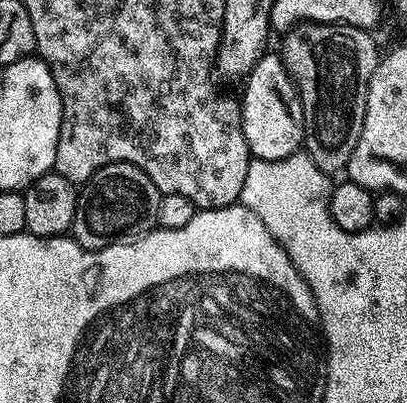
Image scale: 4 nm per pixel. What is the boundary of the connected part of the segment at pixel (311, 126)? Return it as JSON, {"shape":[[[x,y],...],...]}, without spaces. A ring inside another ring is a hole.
{"shape":[[[299,23],[290,31],[284,32],[279,48],[281,59],[285,63],[285,67],[289,70],[289,75],[293,82],[297,84],[297,91],[301,94],[301,104],[303,105],[303,117],[305,118],[305,141],[304,150],[310,159],[315,161],[315,165],[320,171],[324,171],[326,175],[336,176],[336,171],[344,172],[349,166],[349,158],[351,153],[355,153],[355,145],[359,141],[359,133],[363,133],[363,117],[365,116],[365,106],[367,105],[367,93],[369,92],[369,82],[375,73],[379,62],[379,54],[377,55],[377,43],[372,39],[368,30],[359,27],[347,27],[344,23]]]}

